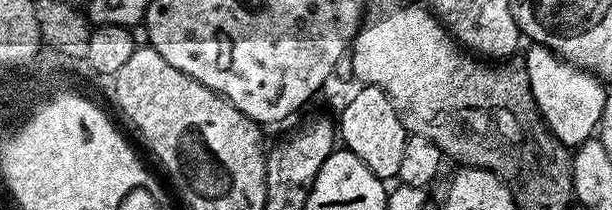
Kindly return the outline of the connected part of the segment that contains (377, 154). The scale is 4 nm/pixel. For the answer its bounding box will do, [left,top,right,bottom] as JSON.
[338,85,409,179]

